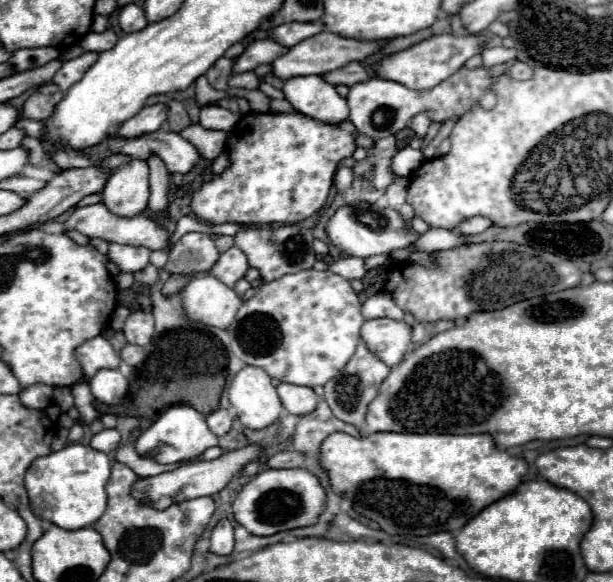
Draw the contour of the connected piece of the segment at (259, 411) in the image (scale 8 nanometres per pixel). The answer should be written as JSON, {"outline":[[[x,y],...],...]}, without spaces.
{"outline":[[[245,366],[229,388],[229,400],[243,426],[259,430],[275,424],[283,416],[283,404],[277,396],[279,382],[255,366]]]}

